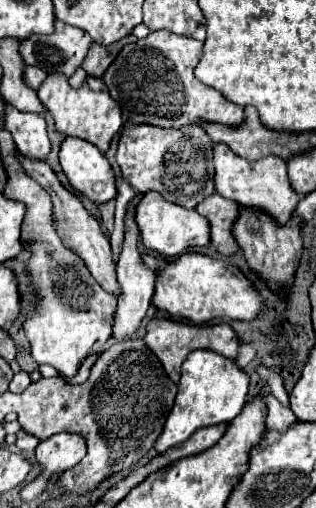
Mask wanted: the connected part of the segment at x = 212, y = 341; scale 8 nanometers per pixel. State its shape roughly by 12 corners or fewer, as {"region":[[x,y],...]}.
{"region":[[151,319],[145,343],[179,383],[191,351],[237,359],[227,323],[187,325]]}

